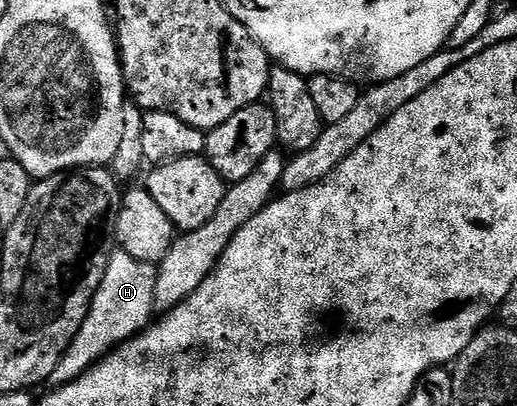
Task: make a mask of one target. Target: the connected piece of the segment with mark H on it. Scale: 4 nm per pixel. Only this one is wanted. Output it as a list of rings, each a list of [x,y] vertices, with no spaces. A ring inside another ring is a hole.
[[[119,248],[113,250],[106,276],[102,276],[102,284],[90,304],[86,320],[70,348],[66,348],[62,360],[58,360],[58,368],[54,368],[50,379],[53,387],[78,380],[78,376],[85,374],[117,346],[148,329],[156,310],[156,272],[157,267],[153,263],[134,260]]]

